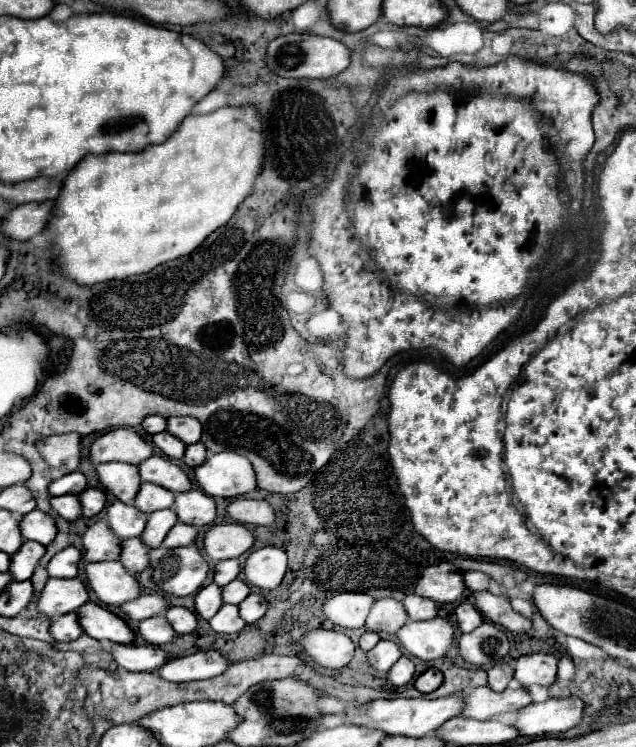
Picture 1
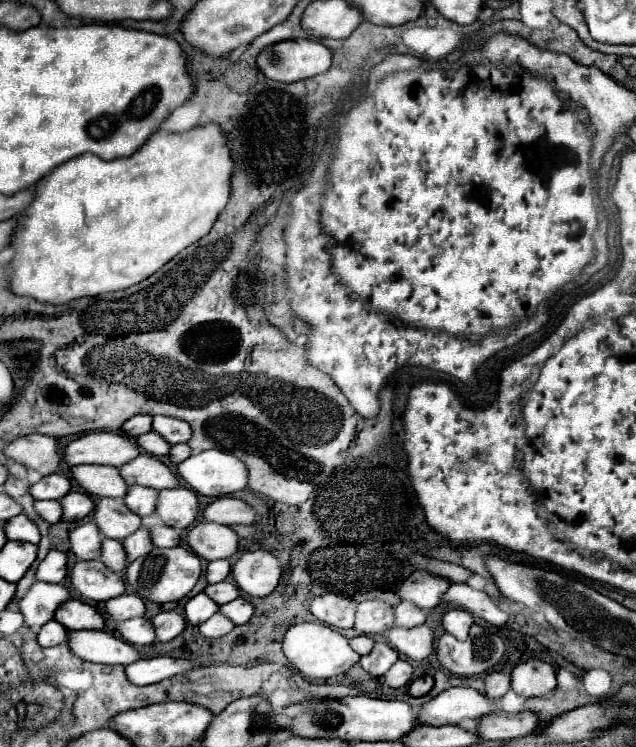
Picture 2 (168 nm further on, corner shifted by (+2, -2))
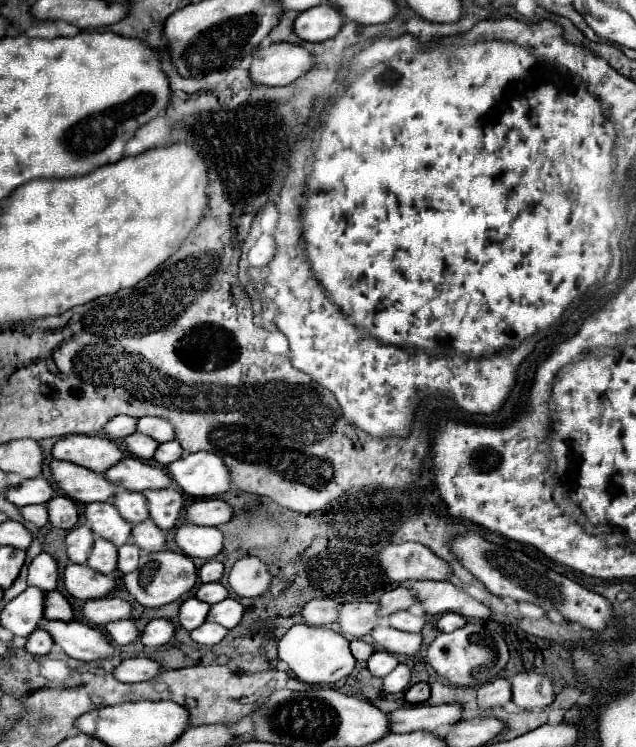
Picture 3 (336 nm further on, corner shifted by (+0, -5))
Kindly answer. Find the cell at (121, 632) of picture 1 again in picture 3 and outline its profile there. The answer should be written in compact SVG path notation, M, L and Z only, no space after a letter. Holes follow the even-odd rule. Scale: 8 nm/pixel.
M60 591L44 593L44 617L58 619L58 621L72 621L72 617L74 617L72 607Z

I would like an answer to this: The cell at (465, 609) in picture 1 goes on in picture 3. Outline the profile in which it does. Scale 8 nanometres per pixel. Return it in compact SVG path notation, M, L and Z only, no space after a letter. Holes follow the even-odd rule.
M444 613L440 617L440 621L438 621L438 629L444 631L444 633L456 631L456 629L460 629L464 625L466 625L466 619L462 615L458 615L458 613Z

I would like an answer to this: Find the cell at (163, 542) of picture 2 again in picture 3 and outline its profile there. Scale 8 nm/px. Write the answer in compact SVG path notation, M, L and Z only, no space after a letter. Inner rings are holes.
M150 519L134 525L130 535L132 535L132 543L134 543L142 553L154 553L154 551L166 549L166 537L164 537L162 529L158 529L156 523L150 521Z

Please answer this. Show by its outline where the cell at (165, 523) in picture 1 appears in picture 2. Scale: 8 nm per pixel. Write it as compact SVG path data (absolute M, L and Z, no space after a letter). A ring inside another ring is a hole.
M140 526L132 536L128 536L124 542L124 548L126 548L126 554L128 554L128 560L136 560L138 556L144 556L148 554L154 544L152 544L152 538L150 538L150 530L146 526Z

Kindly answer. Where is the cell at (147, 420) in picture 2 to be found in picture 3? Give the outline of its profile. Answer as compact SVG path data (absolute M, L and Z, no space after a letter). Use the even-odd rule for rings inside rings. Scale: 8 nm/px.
M116 415L116 417L112 417L112 419L104 425L104 433L106 433L108 437L122 439L122 437L126 437L126 435L130 435L130 433L136 431L136 429L134 429L134 423L136 423L134 417Z

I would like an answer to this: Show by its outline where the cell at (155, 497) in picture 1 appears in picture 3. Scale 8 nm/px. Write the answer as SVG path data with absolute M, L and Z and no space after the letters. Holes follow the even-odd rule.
M118 491L112 497L112 503L116 505L116 509L120 511L120 515L128 521L128 523L142 523L148 517L146 511L146 499L142 493L134 493L134 491Z

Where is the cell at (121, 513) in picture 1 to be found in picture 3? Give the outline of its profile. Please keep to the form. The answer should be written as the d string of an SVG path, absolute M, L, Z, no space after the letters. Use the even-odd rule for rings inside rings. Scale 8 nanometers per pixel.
M88 503L84 509L84 517L90 523L90 529L102 537L108 539L110 543L114 543L116 547L128 543L130 537L130 523L126 523L120 515L118 509L110 503Z

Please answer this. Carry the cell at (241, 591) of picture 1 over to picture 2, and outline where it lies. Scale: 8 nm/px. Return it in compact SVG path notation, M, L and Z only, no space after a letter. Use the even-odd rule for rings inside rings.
M224 580L218 584L208 584L204 590L216 604L228 604L232 600L236 600L236 596L240 596L240 590L236 588L236 584Z

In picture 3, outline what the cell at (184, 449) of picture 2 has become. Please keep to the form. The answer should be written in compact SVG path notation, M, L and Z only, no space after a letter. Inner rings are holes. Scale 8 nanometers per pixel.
M168 441L158 445L154 459L180 459L182 457L182 447L178 441Z

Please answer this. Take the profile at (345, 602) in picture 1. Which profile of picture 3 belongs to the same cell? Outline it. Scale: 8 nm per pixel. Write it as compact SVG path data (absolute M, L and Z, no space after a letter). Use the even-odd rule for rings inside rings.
M312 599L302 607L302 617L308 625L328 625L338 621L338 603L332 599Z

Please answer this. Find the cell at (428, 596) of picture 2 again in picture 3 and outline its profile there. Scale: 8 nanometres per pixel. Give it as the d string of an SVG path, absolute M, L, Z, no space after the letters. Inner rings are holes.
M396 587L388 593L384 593L380 597L380 603L378 603L378 617L384 617L384 615L392 615L400 609L410 609L410 605L414 605L414 595L410 595L410 591L406 591L404 587Z

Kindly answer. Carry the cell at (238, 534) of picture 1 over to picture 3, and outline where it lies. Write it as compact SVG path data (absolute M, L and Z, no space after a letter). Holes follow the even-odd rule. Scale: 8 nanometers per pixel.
M178 525L174 529L174 541L178 549L188 557L212 559L222 551L224 537L216 527Z

